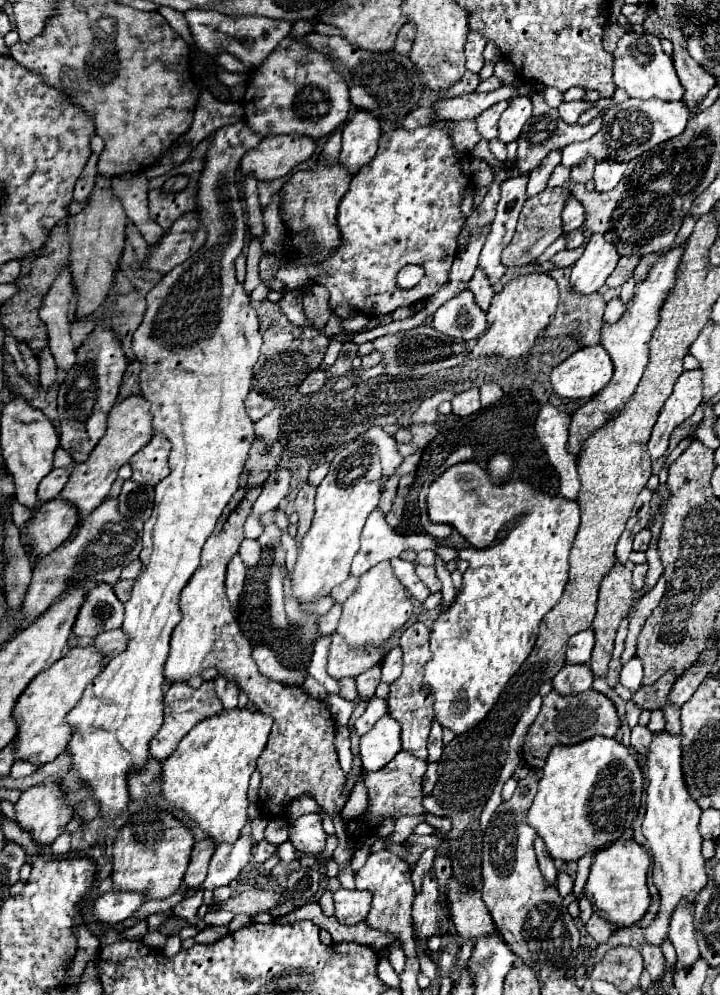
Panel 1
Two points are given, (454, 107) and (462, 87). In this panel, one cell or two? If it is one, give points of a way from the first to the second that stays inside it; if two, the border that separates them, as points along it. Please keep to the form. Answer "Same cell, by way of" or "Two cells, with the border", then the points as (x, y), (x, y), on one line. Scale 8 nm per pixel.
Two cells, with the border (438, 96), (447, 99), (461, 97), (476, 92)

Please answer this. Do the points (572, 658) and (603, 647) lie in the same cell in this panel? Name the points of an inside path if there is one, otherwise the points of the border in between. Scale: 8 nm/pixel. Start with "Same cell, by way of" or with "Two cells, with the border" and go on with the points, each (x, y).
Two cells, with the border (588, 664), (589, 660), (591, 659), (593, 646), (595, 643), (594, 632), (591, 627)

